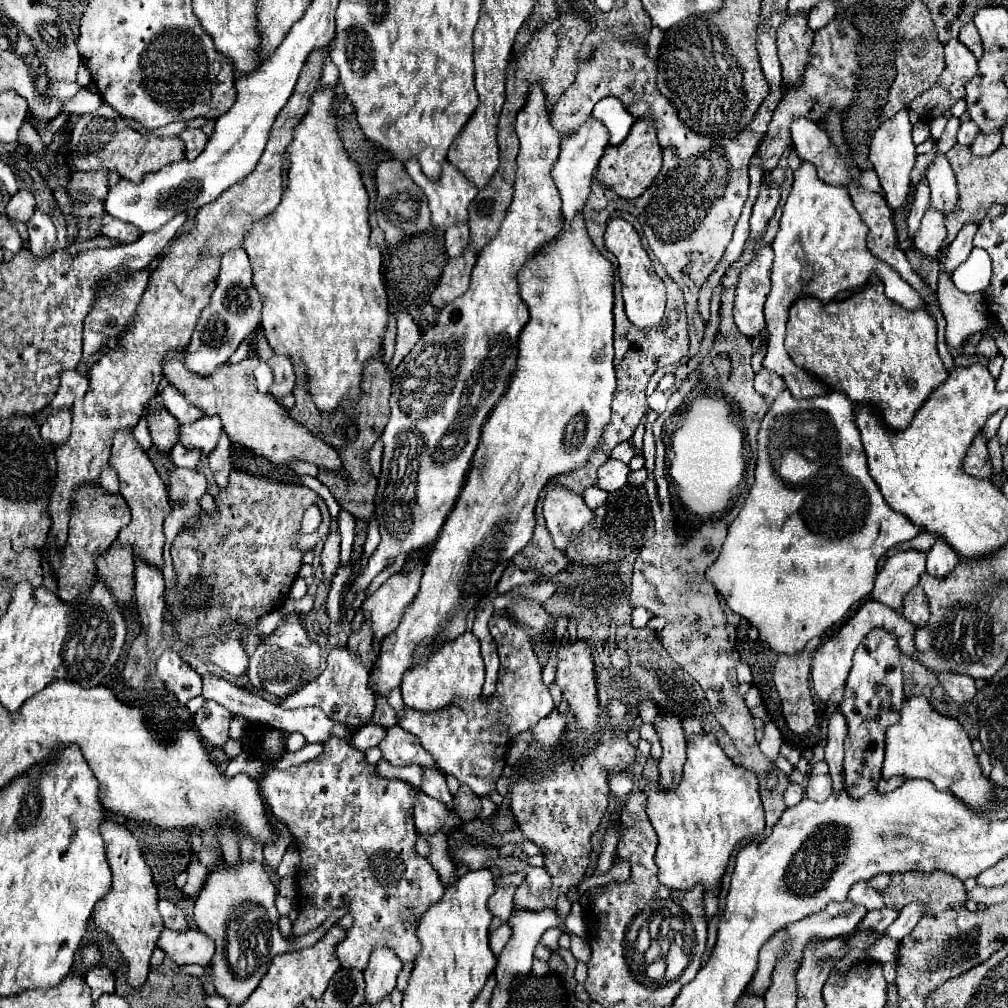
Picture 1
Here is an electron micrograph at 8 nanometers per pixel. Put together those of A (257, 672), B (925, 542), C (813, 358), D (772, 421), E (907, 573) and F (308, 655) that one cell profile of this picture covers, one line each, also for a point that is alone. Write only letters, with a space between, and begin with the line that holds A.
A F
B
C
D
E

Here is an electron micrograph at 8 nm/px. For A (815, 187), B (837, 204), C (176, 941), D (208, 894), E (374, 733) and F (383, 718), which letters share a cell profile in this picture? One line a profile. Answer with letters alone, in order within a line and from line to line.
A B
C
D
E
F

